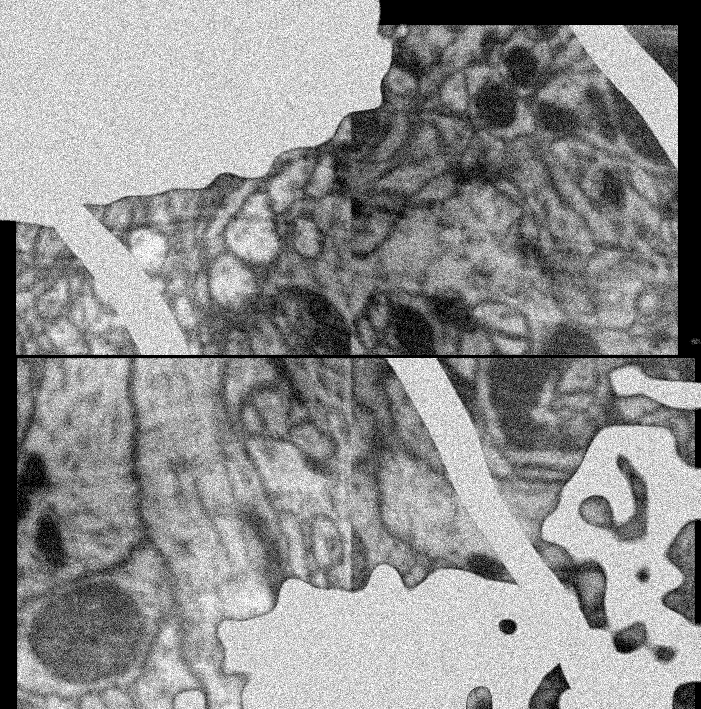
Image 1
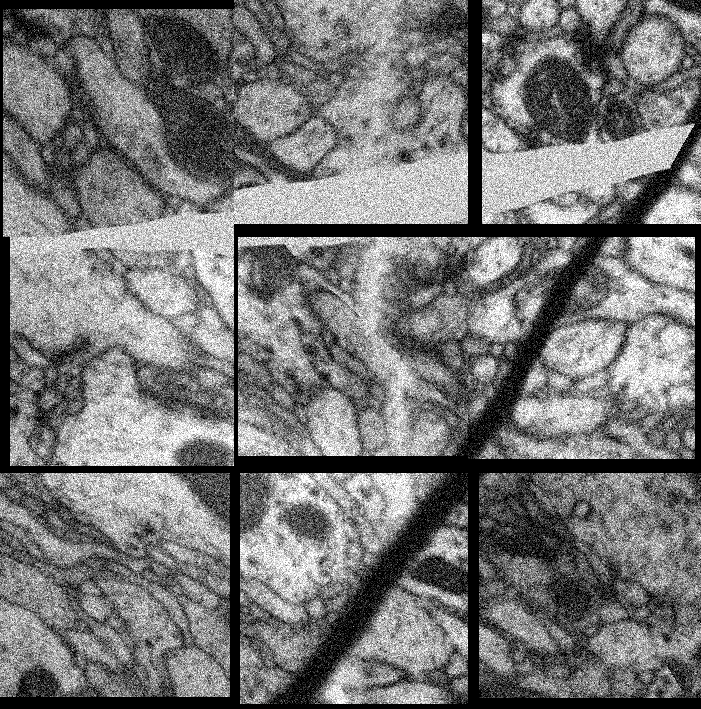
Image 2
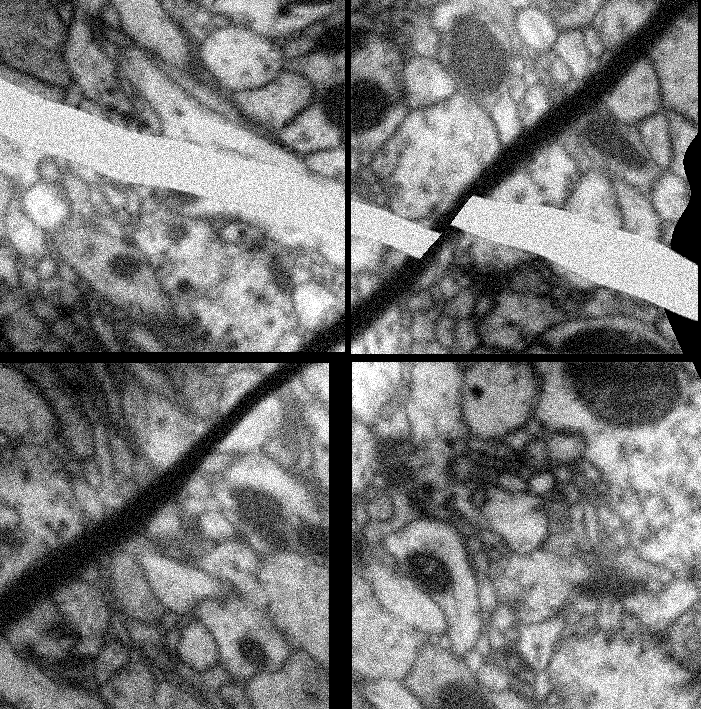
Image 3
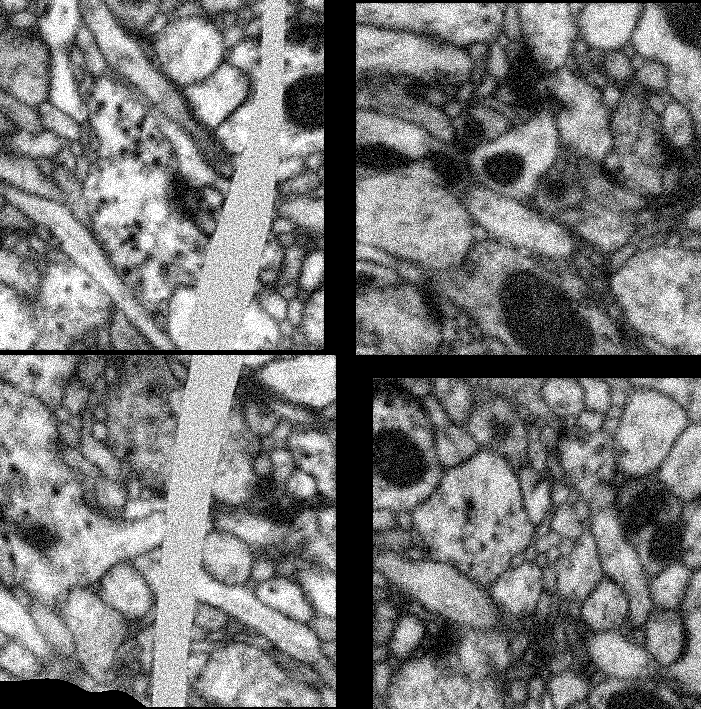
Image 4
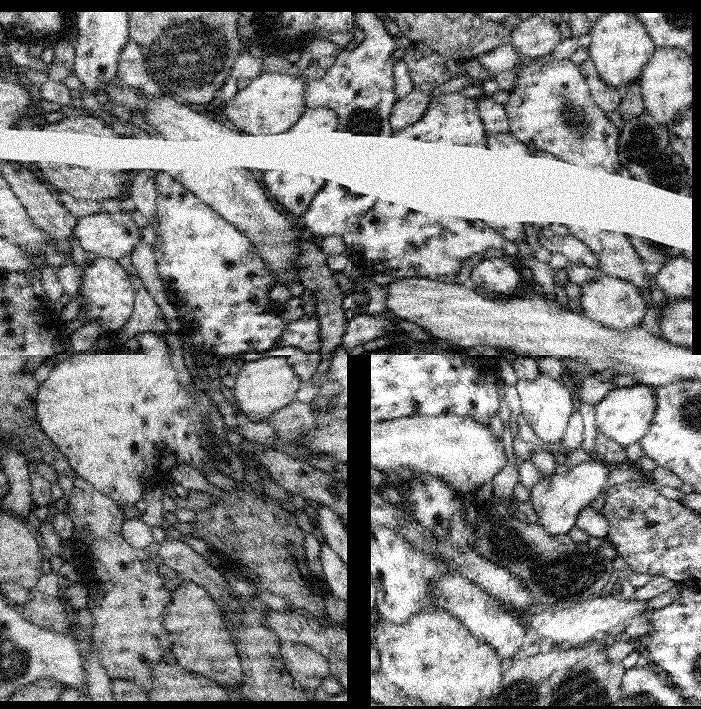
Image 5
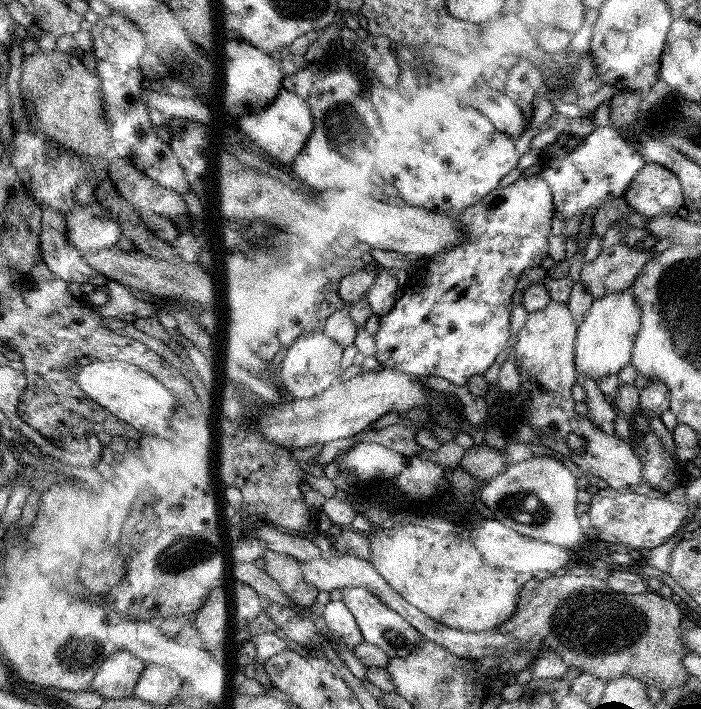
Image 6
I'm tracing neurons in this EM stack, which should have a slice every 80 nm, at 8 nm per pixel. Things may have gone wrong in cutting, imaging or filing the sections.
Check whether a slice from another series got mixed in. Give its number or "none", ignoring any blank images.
1

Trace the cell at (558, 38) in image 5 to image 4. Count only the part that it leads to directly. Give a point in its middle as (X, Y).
(564, 396)

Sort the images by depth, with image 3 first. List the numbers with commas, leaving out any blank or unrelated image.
3, 6, 4, 5, 2

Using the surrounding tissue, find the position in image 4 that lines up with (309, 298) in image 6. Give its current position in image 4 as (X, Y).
(189, 265)

